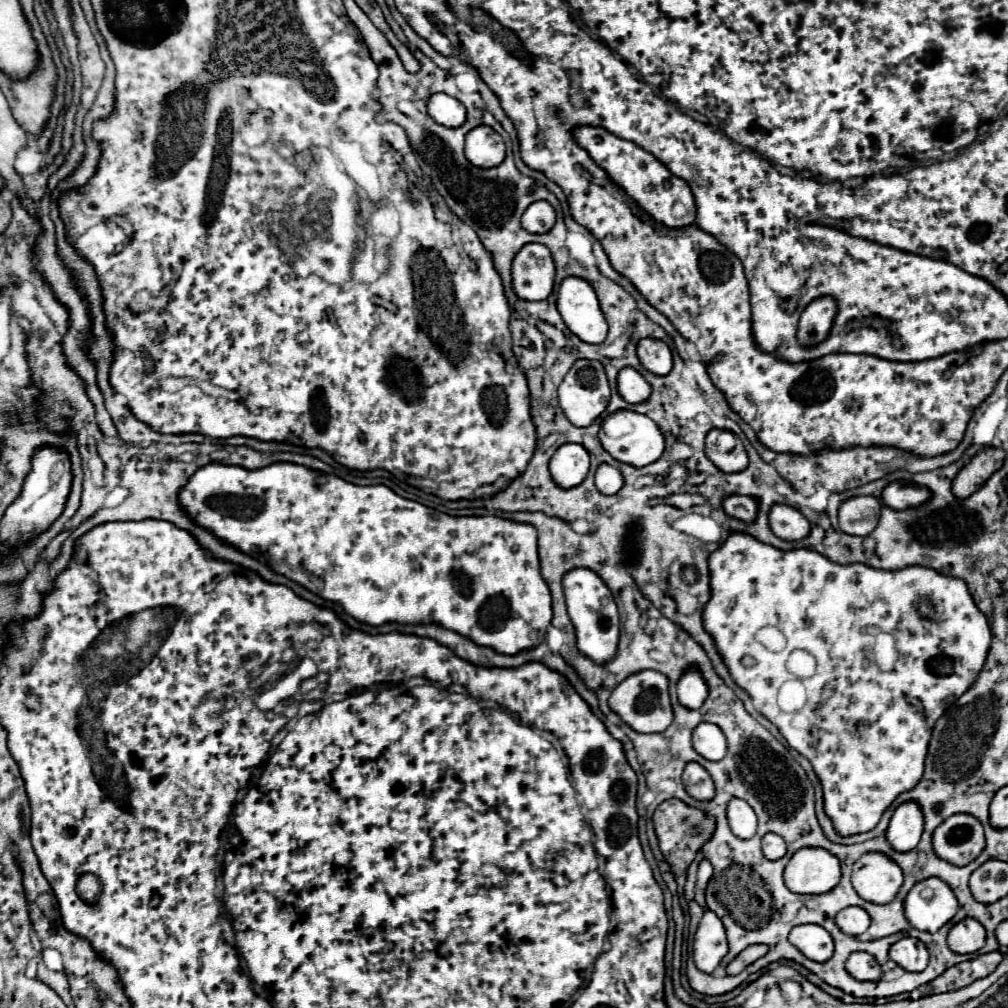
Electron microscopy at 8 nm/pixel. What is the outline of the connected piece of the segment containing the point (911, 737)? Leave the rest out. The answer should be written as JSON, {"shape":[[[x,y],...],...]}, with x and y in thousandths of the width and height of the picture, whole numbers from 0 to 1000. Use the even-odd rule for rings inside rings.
{"shape":[[[729,527],[721,533],[721,537],[711,547],[707,547],[703,551],[703,584],[705,584],[705,594],[697,602],[699,626],[703,626],[703,630],[707,630],[707,636],[711,638],[711,646],[715,650],[717,658],[721,660],[725,674],[739,688],[743,688],[749,703],[775,725],[781,739],[785,743],[793,745],[799,753],[803,753],[809,769],[814,775],[818,809],[824,813],[828,826],[834,830],[840,830],[840,828],[864,824],[872,816],[876,805],[888,795],[888,791],[892,787],[906,783],[912,777],[912,773],[916,769],[920,739],[922,739],[924,725],[926,725],[930,713],[936,709],[936,705],[941,701],[941,697],[951,693],[967,678],[969,670],[973,668],[973,664],[977,660],[977,654],[979,654],[979,648],[983,642],[983,624],[981,624],[977,610],[971,606],[965,592],[961,590],[959,578],[951,572],[934,570],[928,564],[920,564],[920,563],[912,563],[912,561],[890,564],[890,566],[866,564],[856,559],[832,561],[805,545],[775,547],[775,545],[769,545],[765,541],[751,537],[749,533],[745,533],[741,529]],[[910,594],[924,596],[926,608],[922,610],[922,614],[912,612],[910,600],[908,600]],[[761,620],[771,622],[779,630],[781,642],[775,648],[767,648],[749,636],[749,628]]]}

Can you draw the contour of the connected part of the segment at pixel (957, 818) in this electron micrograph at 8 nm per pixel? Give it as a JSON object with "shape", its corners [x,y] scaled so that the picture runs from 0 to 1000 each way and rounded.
{"shape":[[[943,809],[926,824],[926,844],[943,858],[959,858],[977,840],[973,816],[965,809]]]}

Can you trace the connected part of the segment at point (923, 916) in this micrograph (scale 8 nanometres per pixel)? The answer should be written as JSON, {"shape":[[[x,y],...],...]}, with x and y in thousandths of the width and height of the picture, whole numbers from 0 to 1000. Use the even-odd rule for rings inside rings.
{"shape":[[[924,870],[906,878],[906,882],[898,892],[898,910],[904,916],[904,920],[912,924],[922,924],[922,926],[928,926],[939,914],[943,914],[949,902],[951,902],[951,896],[945,884],[941,882],[939,876],[936,876],[930,870]],[[920,880],[926,882],[928,886],[926,892],[914,890],[914,884]]]}

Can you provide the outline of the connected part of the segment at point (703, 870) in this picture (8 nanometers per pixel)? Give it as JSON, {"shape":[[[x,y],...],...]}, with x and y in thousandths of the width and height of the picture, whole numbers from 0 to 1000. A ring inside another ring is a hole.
{"shape":[[[697,852],[693,856],[693,866],[691,866],[691,888],[689,888],[689,894],[699,900],[699,880],[701,880],[701,874],[705,872],[707,868],[707,860],[701,852]]]}

